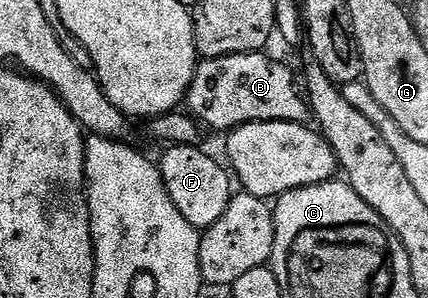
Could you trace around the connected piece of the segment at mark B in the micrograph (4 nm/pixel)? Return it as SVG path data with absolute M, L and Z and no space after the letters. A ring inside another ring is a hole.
M266 51L229 54L212 60L200 59L187 90L185 108L200 125L208 124L222 134L253 122L304 123L309 116L304 93L291 81L291 72Z

